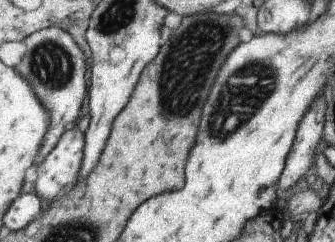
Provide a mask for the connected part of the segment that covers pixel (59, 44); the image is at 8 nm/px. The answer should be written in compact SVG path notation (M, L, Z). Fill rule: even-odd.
M60 27L41 30L25 39L27 54L16 69L29 81L43 106L52 114L52 125L44 140L37 165L47 160L60 145L61 139L69 131L73 121L81 119L81 111L87 99L89 79L87 79L87 59L83 61L77 53L83 53L81 45L73 39L73 35Z

